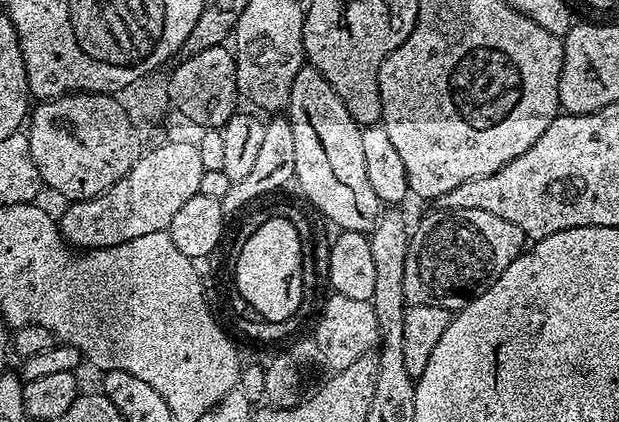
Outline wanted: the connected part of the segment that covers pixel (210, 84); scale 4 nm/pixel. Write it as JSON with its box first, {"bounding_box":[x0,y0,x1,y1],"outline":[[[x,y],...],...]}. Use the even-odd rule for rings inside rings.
{"bounding_box":[168,45,237,128],"outline":[[[227,45],[206,48],[171,71],[168,101],[186,121],[193,122],[199,128],[222,128],[226,125],[237,113],[236,98],[236,61]]]}

